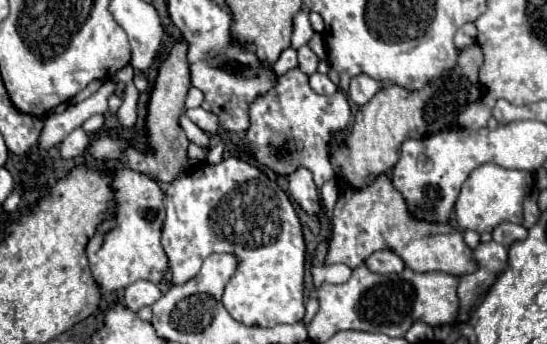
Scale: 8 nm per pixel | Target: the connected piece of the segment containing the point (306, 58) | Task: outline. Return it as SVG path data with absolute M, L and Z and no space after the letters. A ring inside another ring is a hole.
M303 44L299 48L299 68L309 76L309 74L317 72L317 62L319 62L317 54L307 44Z

